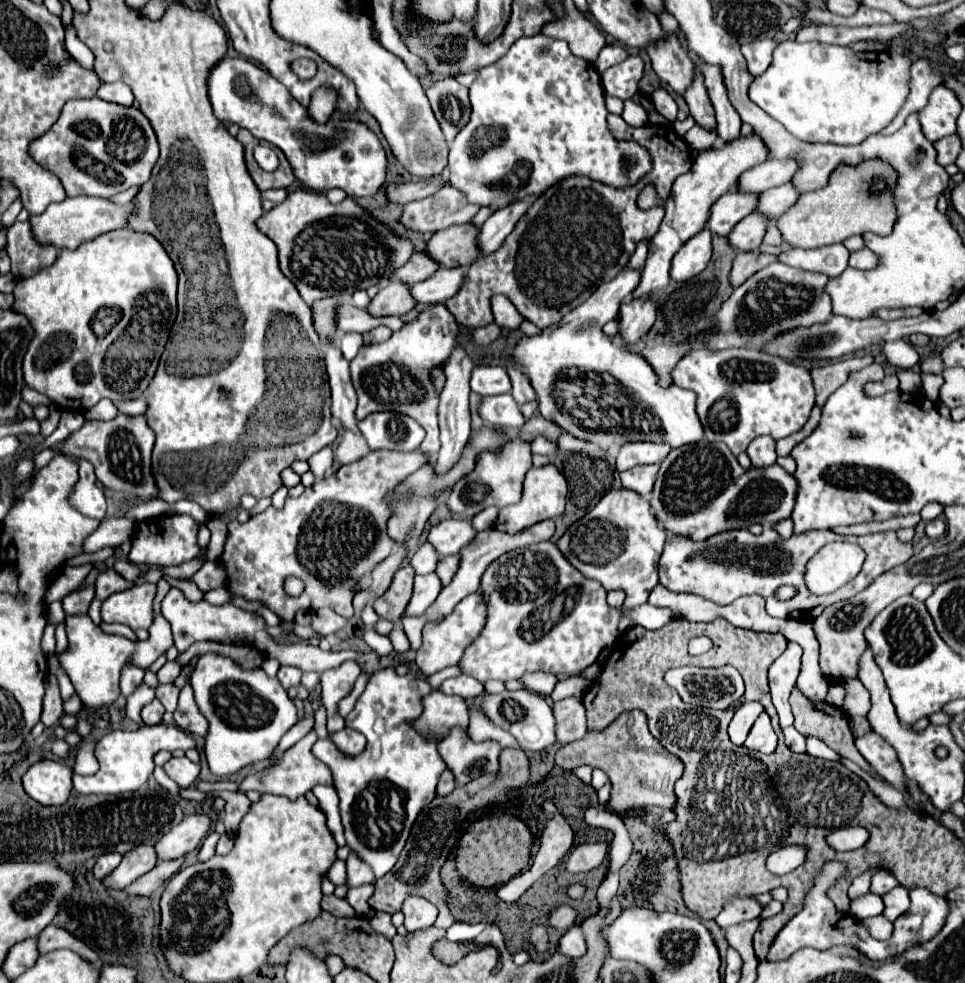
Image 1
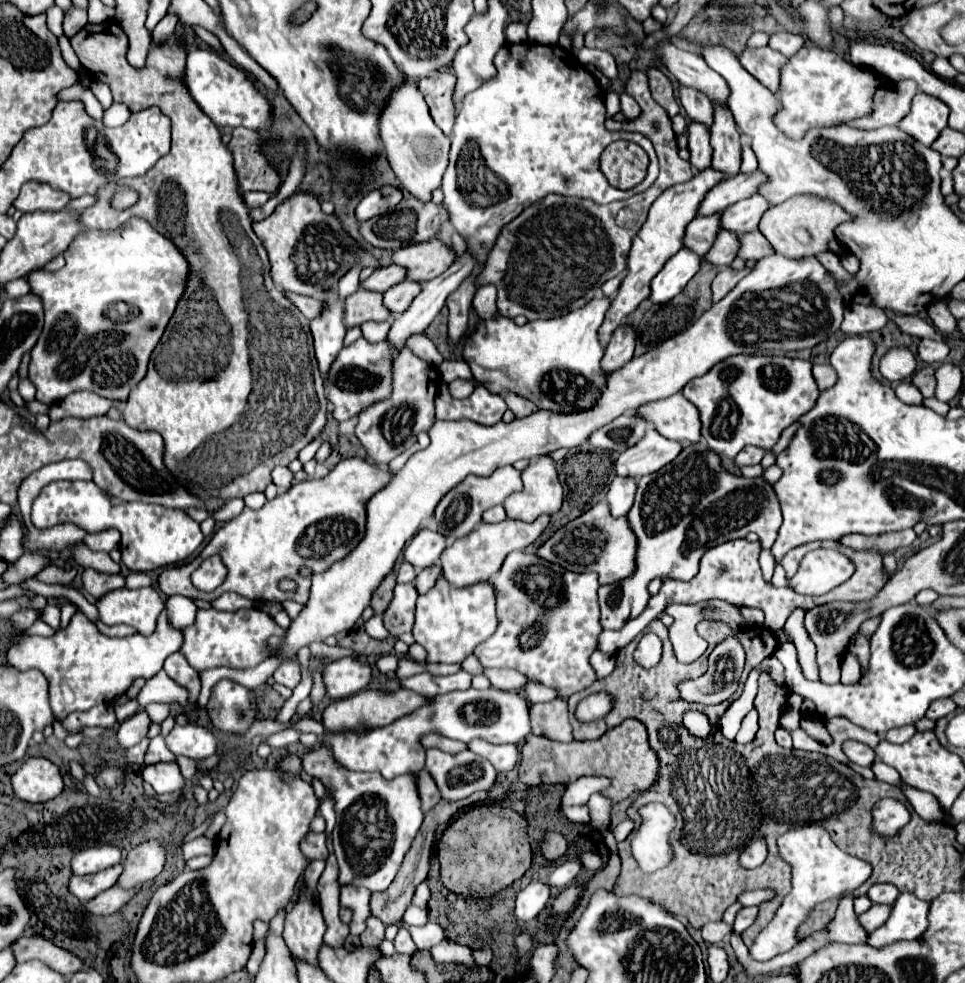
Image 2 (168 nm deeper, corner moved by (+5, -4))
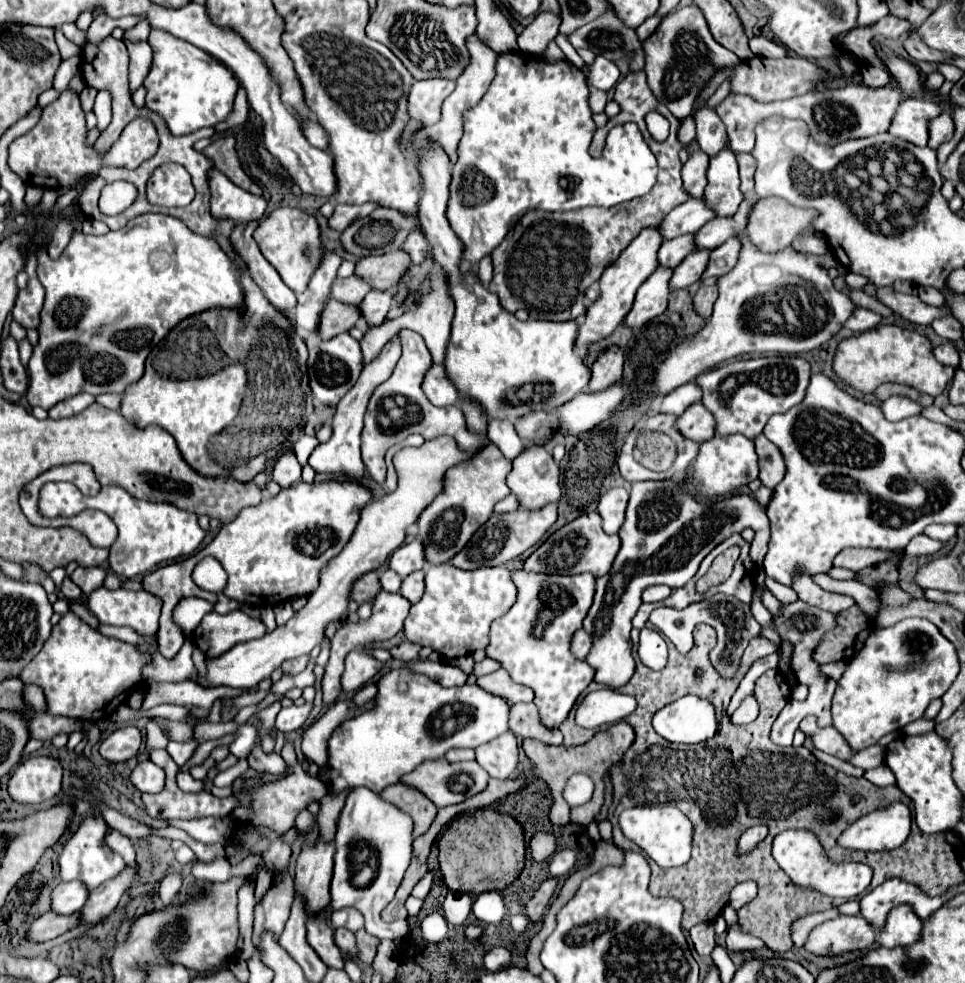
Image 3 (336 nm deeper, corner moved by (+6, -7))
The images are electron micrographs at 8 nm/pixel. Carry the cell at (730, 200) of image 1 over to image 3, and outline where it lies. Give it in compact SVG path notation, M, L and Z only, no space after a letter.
M690 235L676 237L672 241L664 241L658 249L658 265L672 269L680 265L680 261L684 261L684 257L690 255L692 251L694 251L694 239Z

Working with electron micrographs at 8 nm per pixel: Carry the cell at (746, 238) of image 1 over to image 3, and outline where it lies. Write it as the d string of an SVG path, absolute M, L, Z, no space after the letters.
M694 251L694 253L690 253L690 255L672 271L670 291L688 289L692 283L696 283L696 281L700 279L700 275L704 273L704 269L706 269L708 255L710 255L710 251Z

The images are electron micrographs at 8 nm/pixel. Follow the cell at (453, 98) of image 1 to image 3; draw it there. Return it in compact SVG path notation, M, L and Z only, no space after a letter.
M426 79L414 81L408 95L410 119L424 125L432 125L440 119L442 101L454 91L454 81L450 79Z

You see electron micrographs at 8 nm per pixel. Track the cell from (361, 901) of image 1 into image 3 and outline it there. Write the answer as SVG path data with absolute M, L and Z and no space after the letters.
M336 929L336 945L340 947L340 951L348 957L358 957L358 949L356 949L356 937L354 933L350 933L348 929Z

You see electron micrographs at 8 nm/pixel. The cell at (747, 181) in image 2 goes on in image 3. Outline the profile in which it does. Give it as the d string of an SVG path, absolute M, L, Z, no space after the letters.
M688 199L686 203L678 205L662 219L662 223L658 225L658 231L662 239L694 235L710 219L714 219L714 211L708 209L702 199Z

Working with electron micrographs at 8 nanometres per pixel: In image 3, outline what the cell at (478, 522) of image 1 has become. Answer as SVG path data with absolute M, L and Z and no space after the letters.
M510 493L508 497L504 497L498 505L496 505L496 509L494 509L494 513L510 513L510 511L516 511L518 509L518 501L516 501L516 497Z

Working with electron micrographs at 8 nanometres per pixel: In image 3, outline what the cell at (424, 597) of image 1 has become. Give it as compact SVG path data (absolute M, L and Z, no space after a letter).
M380 591L374 601L372 601L372 615L366 621L358 621L358 623L344 623L336 629L334 637L332 637L332 651L330 651L330 659L326 663L326 673L324 673L324 681L322 681L322 693L324 693L324 703L332 705L340 695L342 695L342 685L340 685L340 677L344 673L344 659L346 655L356 649L356 647L364 647L366 643L374 643L374 641L386 641L392 639L398 631L402 631L402 623L408 615L410 603L400 597L400 593L386 593Z

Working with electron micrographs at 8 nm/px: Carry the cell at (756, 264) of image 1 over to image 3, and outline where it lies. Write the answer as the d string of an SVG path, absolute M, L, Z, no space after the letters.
M712 285L712 287L700 287L698 293L694 295L694 311L696 311L700 317L708 319L708 317L712 315L712 305L714 305L716 297L718 297L716 285Z

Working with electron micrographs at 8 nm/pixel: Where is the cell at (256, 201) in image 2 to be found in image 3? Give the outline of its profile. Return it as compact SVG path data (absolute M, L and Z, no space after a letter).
M214 167L208 171L208 185L212 193L210 211L220 221L230 219L234 223L250 223L264 217L266 199L240 189Z

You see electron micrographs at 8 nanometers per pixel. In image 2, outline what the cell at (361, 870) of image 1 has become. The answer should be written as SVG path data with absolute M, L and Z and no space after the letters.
M341 886L341 906L353 910L353 920L349 924L353 936L359 936L365 930L365 920L371 914L369 896L371 896L371 890L361 890L355 886Z

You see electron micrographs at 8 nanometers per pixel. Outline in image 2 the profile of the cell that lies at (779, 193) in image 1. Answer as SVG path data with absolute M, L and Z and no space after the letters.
M755 194L729 206L729 210L723 210L721 226L737 234L747 234L749 230L757 230L757 222L761 222L761 214L765 214L765 210L769 210L769 200Z

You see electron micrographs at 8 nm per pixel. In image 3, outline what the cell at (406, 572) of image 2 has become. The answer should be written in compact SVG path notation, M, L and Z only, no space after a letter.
M386 569L386 571L380 573L380 585L382 585L384 591L388 591L388 593L396 593L396 591L400 589L400 583L402 583L402 579L400 579L394 571Z

